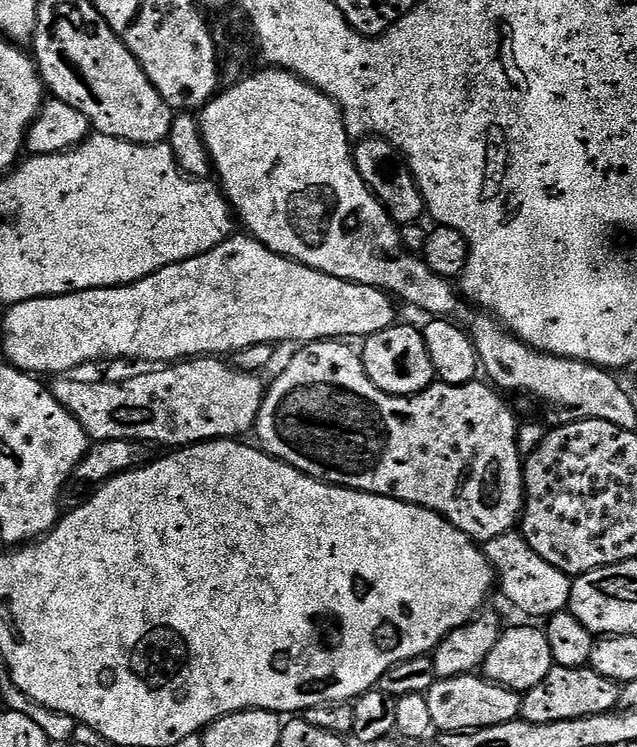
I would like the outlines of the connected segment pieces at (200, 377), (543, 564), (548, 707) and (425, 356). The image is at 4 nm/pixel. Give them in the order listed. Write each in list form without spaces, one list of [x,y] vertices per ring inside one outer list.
[[[188,358],[183,362],[173,363],[171,366],[160,366],[157,372],[144,372],[141,376],[132,376],[129,380],[124,380],[121,384],[83,384],[80,380],[72,380],[76,378],[56,378],[53,384],[50,384],[51,392],[58,398],[64,409],[70,414],[74,414],[74,418],[80,420],[80,424],[88,431],[89,437],[93,441],[101,440],[144,440],[153,446],[159,444],[169,444],[167,447],[172,450],[179,449],[181,446],[191,446],[193,444],[202,444],[217,438],[240,438],[243,432],[251,433],[256,427],[256,419],[260,413],[260,407],[264,402],[264,394],[266,384],[260,381],[259,375],[250,372],[241,372],[239,368],[231,363],[223,364],[225,361],[220,358]]]
[[[516,530],[485,541],[485,556],[496,573],[498,586],[507,600],[524,614],[534,618],[547,619],[556,612],[565,611],[568,606],[570,578],[557,567],[551,566],[525,542]]]
[[[554,666],[530,691],[523,693],[520,714],[526,722],[566,722],[566,718],[586,718],[613,711],[620,704],[621,685],[602,678],[590,666],[567,668]]]
[[[397,322],[386,330],[367,337],[363,344],[364,369],[378,390],[388,392],[391,396],[414,396],[436,380],[436,371],[426,348],[423,331],[419,327],[411,328],[408,324]]]

